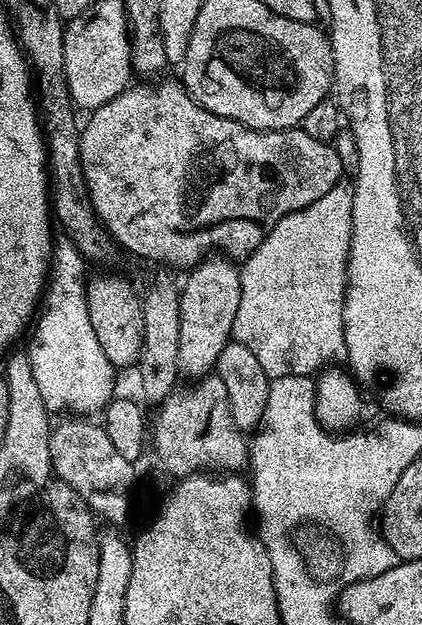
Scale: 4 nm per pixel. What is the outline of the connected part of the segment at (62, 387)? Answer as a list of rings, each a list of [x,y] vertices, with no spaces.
[[[57,243],[53,246],[43,304],[35,317],[37,330],[34,331],[33,337],[37,341],[27,346],[31,359],[31,375],[35,375],[35,384],[39,387],[39,395],[46,409],[50,411],[70,409],[68,412],[73,415],[95,415],[91,413],[100,414],[115,396],[115,390],[113,390],[115,367],[109,362],[107,355],[103,355],[103,347],[99,347],[99,338],[91,327],[91,311],[87,311],[87,291],[85,290],[87,262],[75,246],[71,243],[64,244]]]

